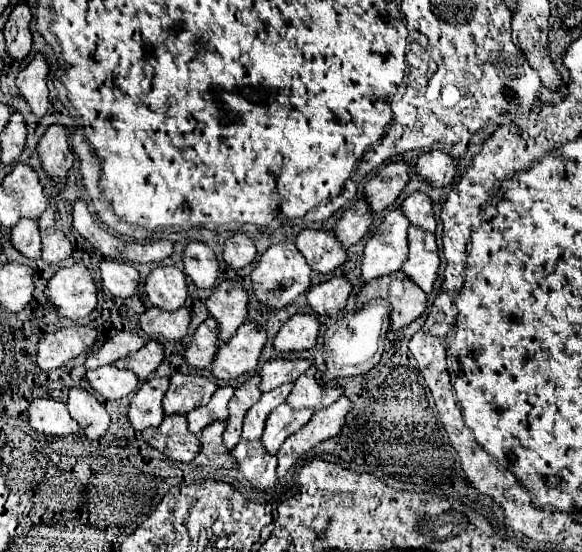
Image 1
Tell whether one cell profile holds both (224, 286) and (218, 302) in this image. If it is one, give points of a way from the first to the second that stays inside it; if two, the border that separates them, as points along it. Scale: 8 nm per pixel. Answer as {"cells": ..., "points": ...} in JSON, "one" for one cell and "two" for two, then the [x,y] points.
{"cells":"one","points":[[220,294]]}

